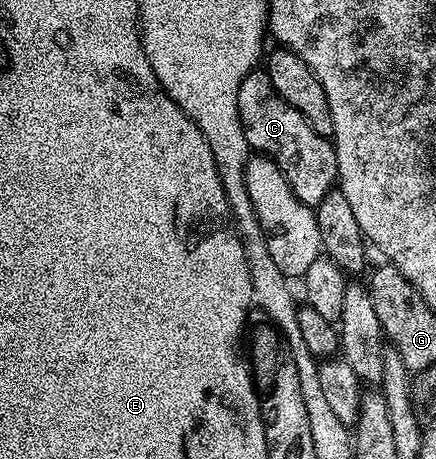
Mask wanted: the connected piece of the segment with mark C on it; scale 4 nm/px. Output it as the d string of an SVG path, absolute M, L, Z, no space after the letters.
M253 68L242 79L242 87L236 88L236 115L242 131L246 135L249 150L265 157L271 157L286 175L286 183L298 195L304 205L316 206L326 199L326 195L337 184L336 147L329 138L318 135L310 123L286 99L274 91L267 72L263 68Z

